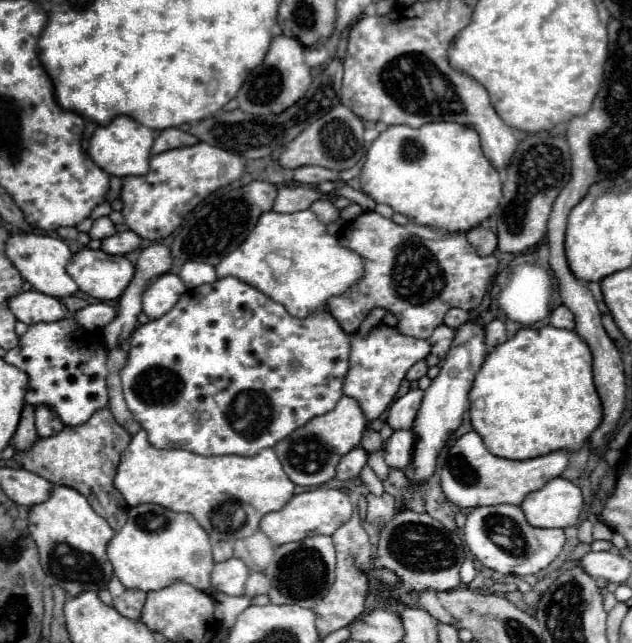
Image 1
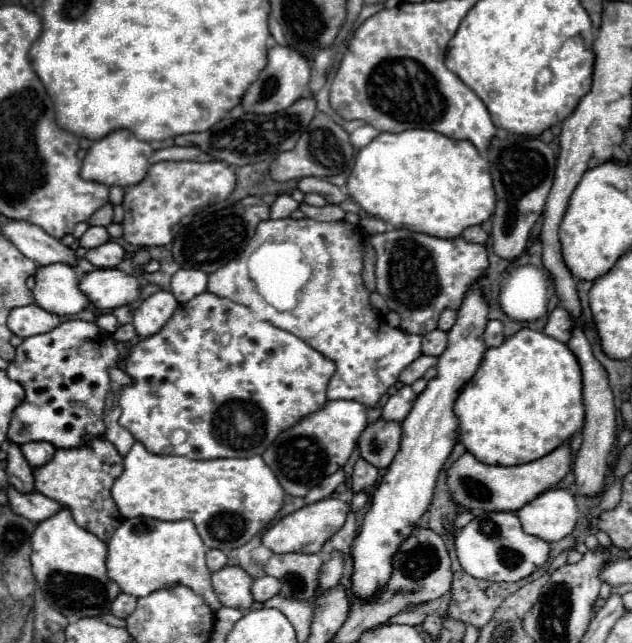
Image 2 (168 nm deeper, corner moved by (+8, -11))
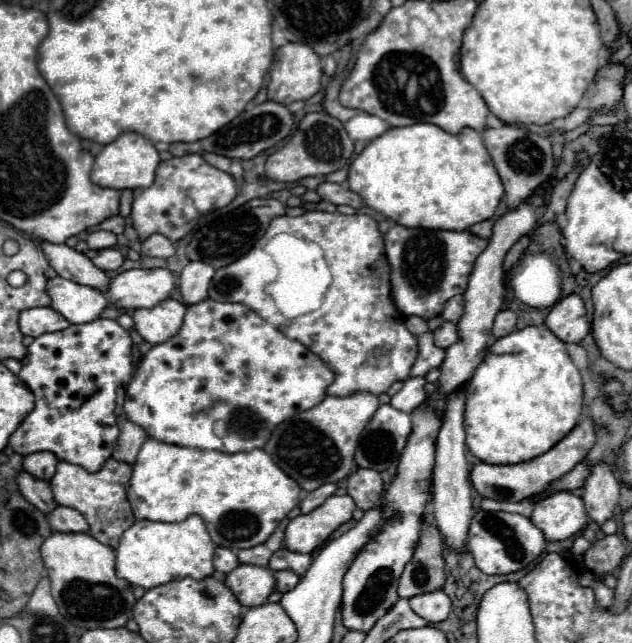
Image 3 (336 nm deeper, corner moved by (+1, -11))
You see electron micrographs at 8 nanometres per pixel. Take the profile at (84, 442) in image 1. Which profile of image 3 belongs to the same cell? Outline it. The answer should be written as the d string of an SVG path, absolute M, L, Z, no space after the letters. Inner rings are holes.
M108 458L98 472L88 472L82 466L76 466L70 462L58 462L56 474L50 480L50 488L52 488L54 500L60 506L74 508L88 520L90 534L98 542L102 542L110 548L116 548L124 530L136 522L132 516L130 502L126 498L126 488L128 488L130 476L132 476L132 466L118 462L114 458Z

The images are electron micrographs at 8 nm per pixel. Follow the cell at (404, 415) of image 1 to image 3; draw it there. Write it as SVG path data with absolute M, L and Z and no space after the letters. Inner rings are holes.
M408 378L404 382L404 388L392 396L392 406L396 410L402 410L402 412L412 412L416 406L420 406L424 400L426 400L426 392L424 392L424 384L426 380L424 378Z

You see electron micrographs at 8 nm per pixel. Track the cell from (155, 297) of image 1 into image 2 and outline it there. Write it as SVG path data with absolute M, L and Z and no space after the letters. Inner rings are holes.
M159 290L159 292L151 294L149 298L145 298L133 314L133 326L135 326L137 334L141 338L149 338L149 336L157 334L165 326L165 322L173 316L177 306L179 304L177 304L175 296L167 290Z

